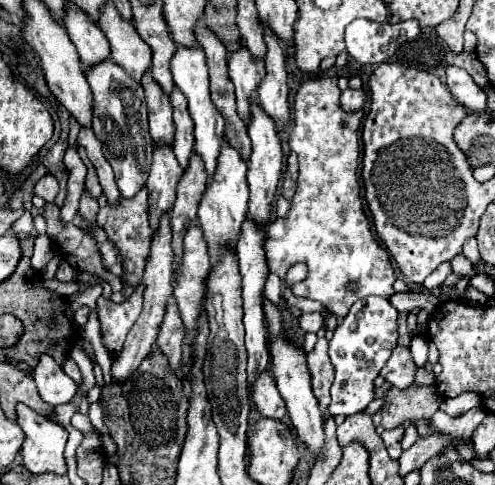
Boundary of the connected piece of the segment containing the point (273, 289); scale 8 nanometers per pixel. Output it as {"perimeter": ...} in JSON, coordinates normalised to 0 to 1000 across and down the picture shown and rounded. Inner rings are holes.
{"perimeter":[[[543,563],[533,592],[533,608],[558,629],[564,629],[568,623],[570,588],[572,584],[560,567]]]}

